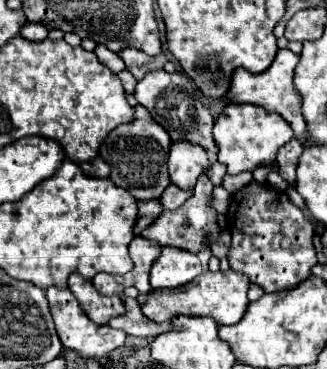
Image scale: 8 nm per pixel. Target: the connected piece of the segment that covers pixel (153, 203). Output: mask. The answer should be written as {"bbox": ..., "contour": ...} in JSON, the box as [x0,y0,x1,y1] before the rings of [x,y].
{"bbox":[134,200,162,236],"contour":[[[150,200],[150,202],[138,202],[138,214],[140,218],[136,220],[136,226],[134,226],[134,234],[138,236],[146,226],[150,226],[162,212],[162,206],[158,200]]]}

